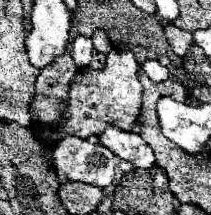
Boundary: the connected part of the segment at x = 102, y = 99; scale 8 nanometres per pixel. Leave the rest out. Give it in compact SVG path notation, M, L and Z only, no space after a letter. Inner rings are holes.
M131 50L109 52L107 64L101 72L89 70L89 68L77 70L69 90L69 106L63 110L65 120L59 126L59 134L53 134L41 128L35 130L35 126L33 126L33 132L37 134L37 138L41 138L47 146L53 148L67 134L87 138L87 136L99 134L99 130L105 130L107 124L113 124L123 130L131 130L141 110L141 82L137 78L137 70L139 70L139 64Z

